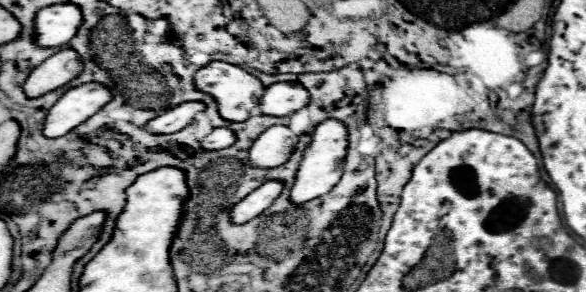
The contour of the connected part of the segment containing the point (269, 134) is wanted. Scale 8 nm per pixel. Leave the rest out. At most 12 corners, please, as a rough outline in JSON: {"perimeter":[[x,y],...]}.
{"perimeter":[[273,125],[249,149],[249,163],[283,165],[299,135]]}

